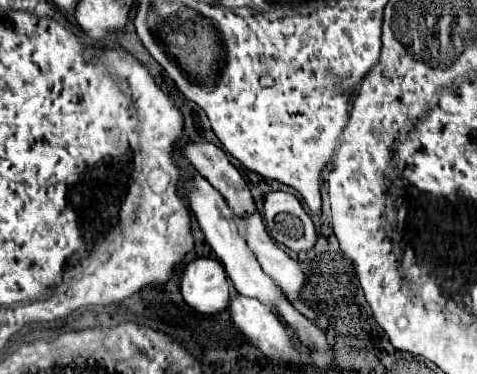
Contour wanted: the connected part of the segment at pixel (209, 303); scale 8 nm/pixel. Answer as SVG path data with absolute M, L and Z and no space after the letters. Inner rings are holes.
M212 258L192 260L182 274L182 296L198 314L218 314L228 308L230 284L224 266Z

